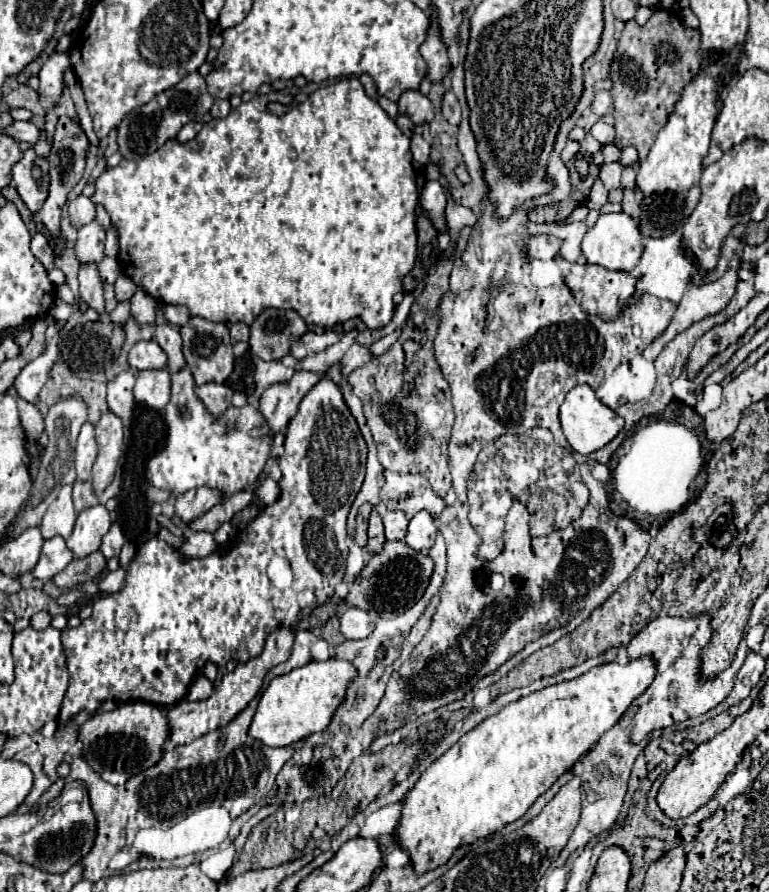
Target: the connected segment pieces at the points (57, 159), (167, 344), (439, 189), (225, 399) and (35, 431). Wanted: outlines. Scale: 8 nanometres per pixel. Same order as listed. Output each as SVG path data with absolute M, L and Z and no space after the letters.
M60 117L58 127L56 127L56 135L54 135L54 143L52 143L52 151L50 151L50 157L48 157L50 177L52 177L52 181L50 181L50 193L48 193L48 199L46 199L44 207L38 211L40 213L40 219L42 219L42 225L46 227L48 245L50 245L52 251L56 251L58 247L62 249L66 245L66 241L62 239L62 231L60 231L60 209L66 203L70 189L82 177L82 171L86 167L88 147L90 147L90 143L88 143L82 127L76 125L76 123L72 123L68 117Z
M162 323L156 325L156 343L166 351L168 355L168 367L170 373L174 373L176 369L186 367L184 355L182 355L182 337L178 327L172 327L170 323Z
M428 181L422 189L419 197L421 207L426 211L431 221L434 221L438 237L438 248L445 251L450 245L443 208L443 186L439 181Z
M208 383L208 385L200 385L194 389L196 395L200 397L200 401L206 405L208 413L214 419L220 419L224 415L224 411L230 407L230 399L234 395L234 391L226 385L218 385L218 383Z
M10 387L8 393L12 393L12 395L16 397L16 401L18 401L20 421L22 421L22 429L24 429L24 433L26 433L26 439L28 439L28 441L30 441L30 439L36 441L36 439L40 437L40 433L44 431L44 417L40 415L40 411L38 411L32 403L20 399L20 397L16 395L16 391L14 391L14 387Z

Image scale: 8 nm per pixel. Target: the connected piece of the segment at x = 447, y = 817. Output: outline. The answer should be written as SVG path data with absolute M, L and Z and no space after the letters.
M648 655L628 663L604 663L592 667L572 681L550 685L506 705L500 713L484 719L472 731L462 735L454 747L450 747L422 773L414 789L410 789L404 797L396 835L400 847L410 855L416 873L426 873L438 865L444 865L460 845L474 843L520 819L560 775L564 775L578 759L582 759L582 755L590 751L592 745L620 721L622 713L650 687L654 677L656 663Z

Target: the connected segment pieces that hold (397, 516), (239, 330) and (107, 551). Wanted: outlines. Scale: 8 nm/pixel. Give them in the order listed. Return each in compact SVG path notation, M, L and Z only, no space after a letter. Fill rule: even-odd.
M388 511L384 515L384 529L388 541L404 539L408 533L408 517L402 511Z
M234 323L234 325L230 325L230 337L232 337L232 343L236 343L236 341L248 341L248 325L246 323Z
M114 523L114 525L110 527L110 531L102 537L100 553L102 553L106 559L110 559L110 557L118 557L118 555L120 555L120 549L122 549L122 545L124 545L124 543L126 543L124 533L122 533L120 525L118 525L118 523Z

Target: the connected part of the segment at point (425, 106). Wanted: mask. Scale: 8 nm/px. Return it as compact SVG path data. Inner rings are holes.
M408 89L400 95L398 111L410 115L410 119L416 125L418 123L428 123L434 117L434 107L432 107L430 99L426 95L422 95L420 91L414 91L414 89Z

